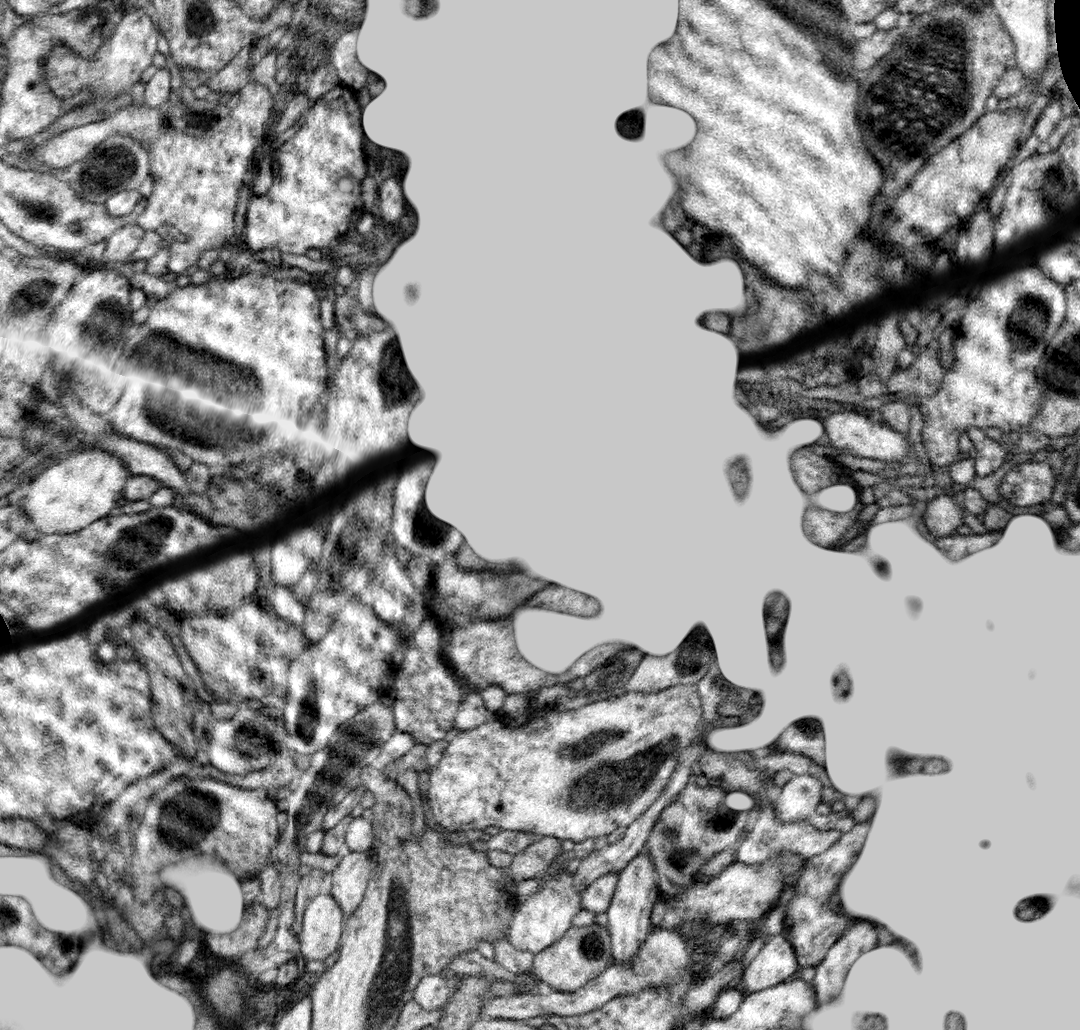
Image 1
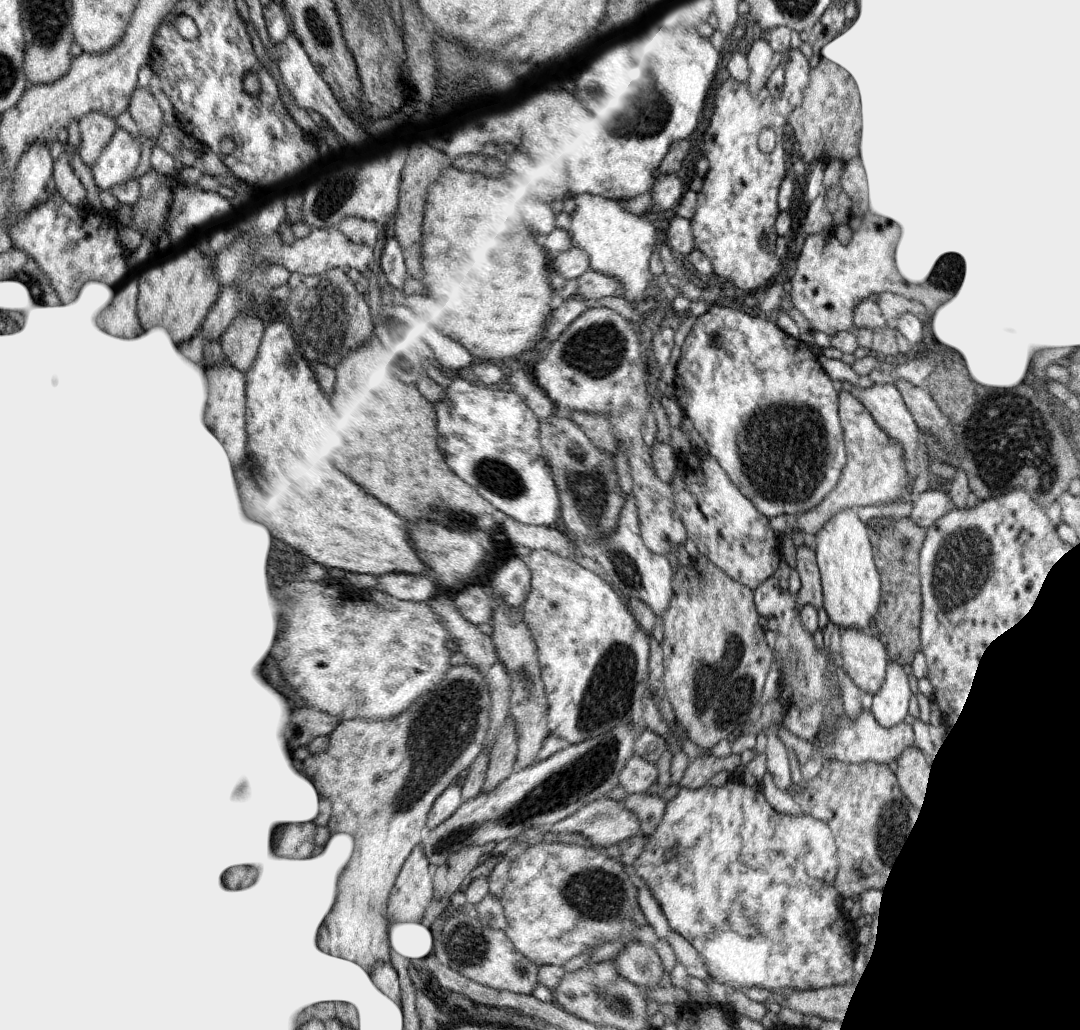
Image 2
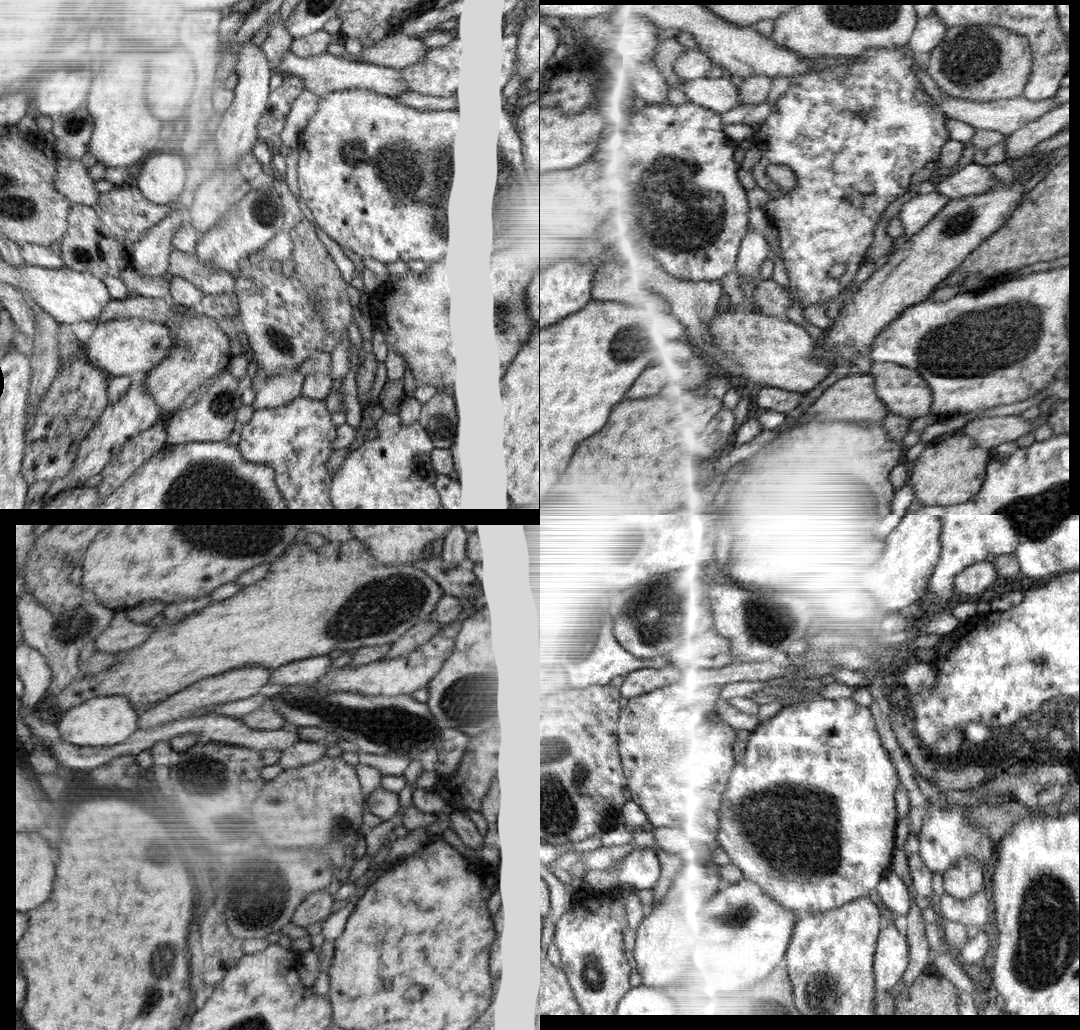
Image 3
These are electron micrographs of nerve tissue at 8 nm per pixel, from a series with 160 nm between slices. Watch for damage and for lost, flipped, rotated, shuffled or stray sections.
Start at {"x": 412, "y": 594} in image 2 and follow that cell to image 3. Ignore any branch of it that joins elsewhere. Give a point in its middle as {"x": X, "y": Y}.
{"x": 453, "y": 498}

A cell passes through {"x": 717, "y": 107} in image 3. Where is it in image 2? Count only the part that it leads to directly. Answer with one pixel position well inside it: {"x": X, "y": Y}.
{"x": 122, "y": 157}

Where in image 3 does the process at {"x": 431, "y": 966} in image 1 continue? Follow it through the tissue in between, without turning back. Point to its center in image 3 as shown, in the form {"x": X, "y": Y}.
{"x": 339, "y": 598}

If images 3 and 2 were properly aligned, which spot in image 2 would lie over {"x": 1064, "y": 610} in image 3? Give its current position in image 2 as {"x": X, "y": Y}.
{"x": 732, "y": 110}

